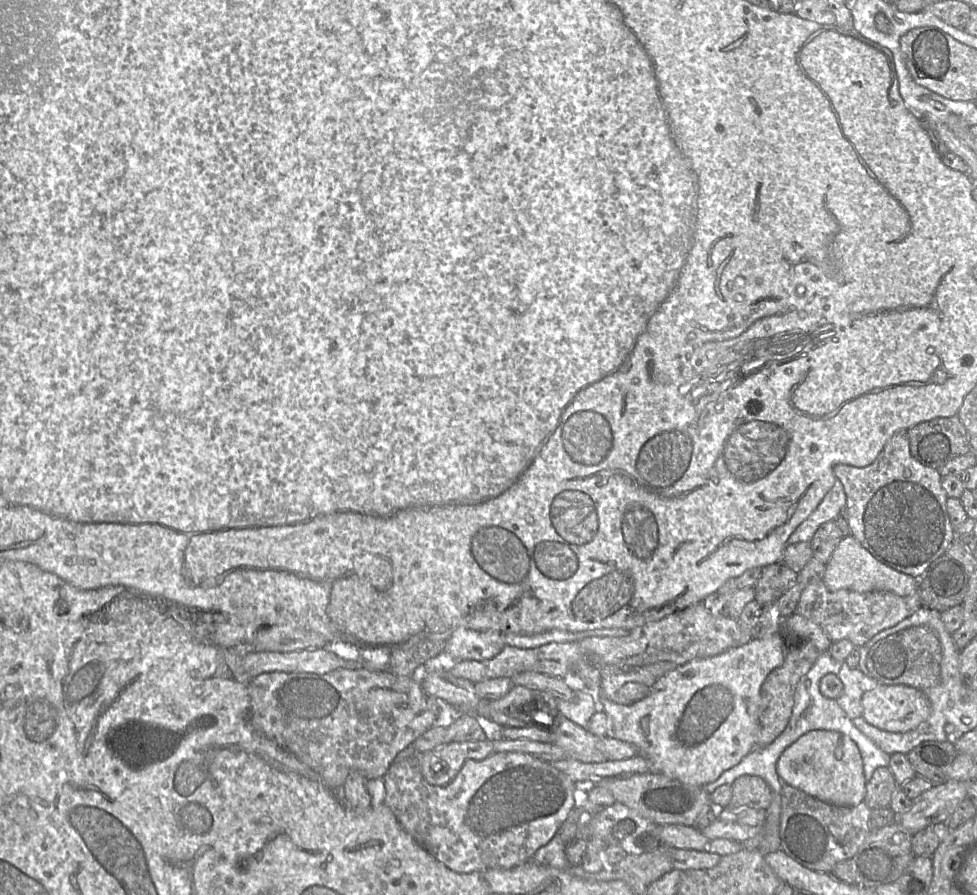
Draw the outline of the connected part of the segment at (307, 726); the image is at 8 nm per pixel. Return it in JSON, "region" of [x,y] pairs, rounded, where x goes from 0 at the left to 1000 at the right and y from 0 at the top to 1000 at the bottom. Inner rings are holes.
{"region":[[[346,746],[333,753],[317,751],[272,751],[256,761],[254,773],[256,778],[256,803],[261,813],[280,828],[285,834],[301,842],[308,851],[325,864],[329,870],[339,882],[351,878],[356,866],[361,861],[368,863],[376,872],[392,868],[403,851],[405,845],[420,831],[424,830],[440,812],[445,810],[449,798],[450,784],[455,784],[439,779],[435,774],[431,762],[421,756],[408,755],[398,749],[384,750],[374,746]]]}

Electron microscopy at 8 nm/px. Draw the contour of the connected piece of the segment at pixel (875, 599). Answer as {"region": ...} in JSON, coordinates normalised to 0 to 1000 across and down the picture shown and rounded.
{"region":[[[840,648],[823,657],[815,686],[838,698],[852,717],[868,714],[875,723],[881,723],[895,709],[916,699],[942,678],[944,676],[941,658],[929,666],[920,666],[910,660],[876,661],[867,658],[851,660]]]}

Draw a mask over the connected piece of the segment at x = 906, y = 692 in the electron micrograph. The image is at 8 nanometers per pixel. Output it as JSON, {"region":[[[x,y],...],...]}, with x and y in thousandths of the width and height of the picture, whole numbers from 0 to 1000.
{"region":[[[901,763],[882,778],[882,801],[889,809],[910,818],[925,819],[940,812],[953,797],[953,785],[945,771],[927,765],[908,765]]]}

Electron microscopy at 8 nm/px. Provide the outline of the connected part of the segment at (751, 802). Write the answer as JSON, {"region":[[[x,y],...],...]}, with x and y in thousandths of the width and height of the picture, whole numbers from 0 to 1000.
{"region":[[[757,867],[748,878],[749,893],[745,902],[785,905],[789,899],[790,883],[786,875],[777,867]]]}

